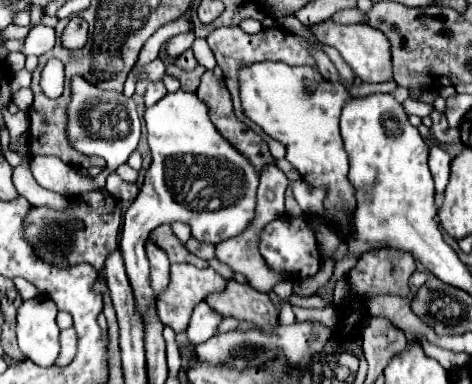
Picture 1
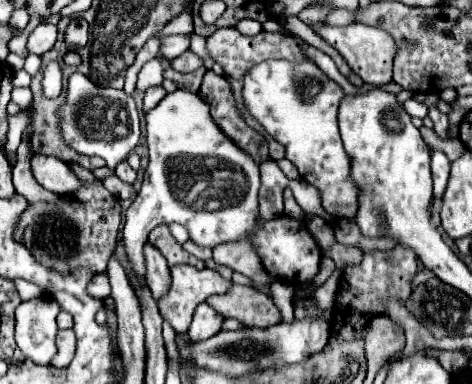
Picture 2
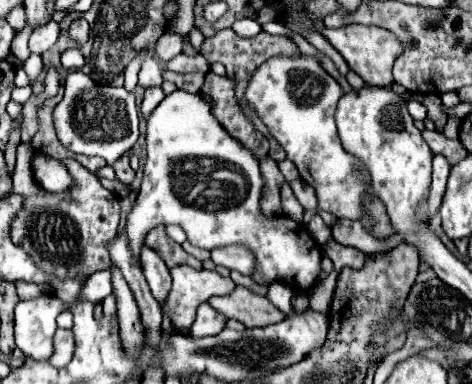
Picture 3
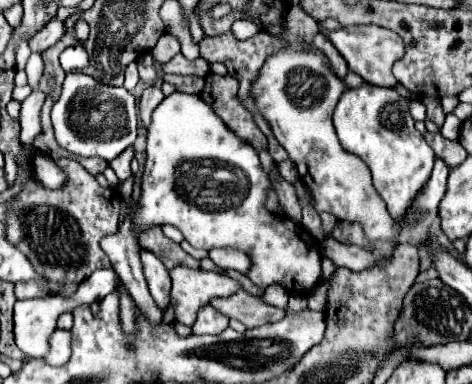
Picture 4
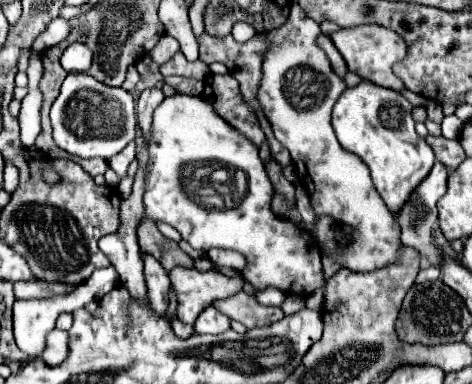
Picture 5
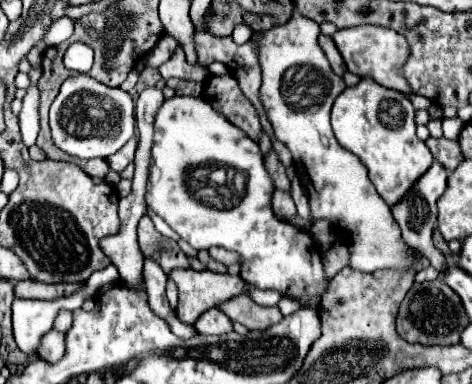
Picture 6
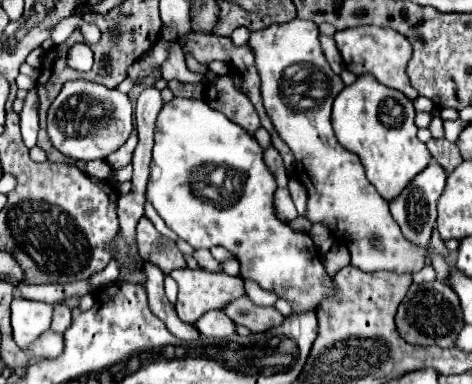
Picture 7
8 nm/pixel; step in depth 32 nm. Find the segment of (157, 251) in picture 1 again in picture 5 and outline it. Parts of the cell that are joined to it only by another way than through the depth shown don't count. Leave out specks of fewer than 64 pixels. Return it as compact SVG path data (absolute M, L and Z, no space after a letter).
M142 254L142 260L144 260L144 276L152 308L160 312L160 316L164 316L168 310L168 290L170 290L168 272L152 254Z

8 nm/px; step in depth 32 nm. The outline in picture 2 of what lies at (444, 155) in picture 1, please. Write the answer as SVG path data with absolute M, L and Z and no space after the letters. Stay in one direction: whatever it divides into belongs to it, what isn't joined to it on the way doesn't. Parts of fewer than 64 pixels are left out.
M432 150L432 178L434 178L434 200L440 200L446 184L448 184L448 174L450 174L450 160L444 152Z

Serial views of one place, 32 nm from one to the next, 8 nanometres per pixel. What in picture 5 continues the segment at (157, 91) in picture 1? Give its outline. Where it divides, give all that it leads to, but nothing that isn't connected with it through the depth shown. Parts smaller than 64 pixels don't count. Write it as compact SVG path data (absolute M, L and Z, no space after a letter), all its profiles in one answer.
M144 90L138 98L136 104L136 114L138 114L138 126L144 132L144 138L148 142L150 136L150 124L152 124L152 112L160 106L160 102L164 100L162 90Z

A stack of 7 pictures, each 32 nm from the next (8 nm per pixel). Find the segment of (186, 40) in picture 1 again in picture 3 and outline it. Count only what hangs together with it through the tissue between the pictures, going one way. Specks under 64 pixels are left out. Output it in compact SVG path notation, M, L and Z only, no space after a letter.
M162 34L158 38L158 46L156 46L156 56L164 62L172 60L174 56L178 56L180 52L184 52L184 38L178 34Z

